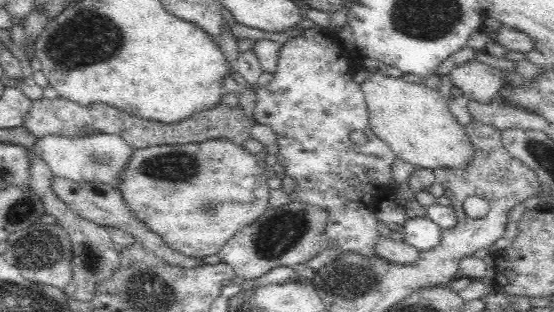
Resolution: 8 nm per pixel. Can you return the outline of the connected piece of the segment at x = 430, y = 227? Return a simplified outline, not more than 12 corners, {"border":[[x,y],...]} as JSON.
{"border":[[427,216],[407,217],[404,240],[421,249],[437,245],[441,229]]}

